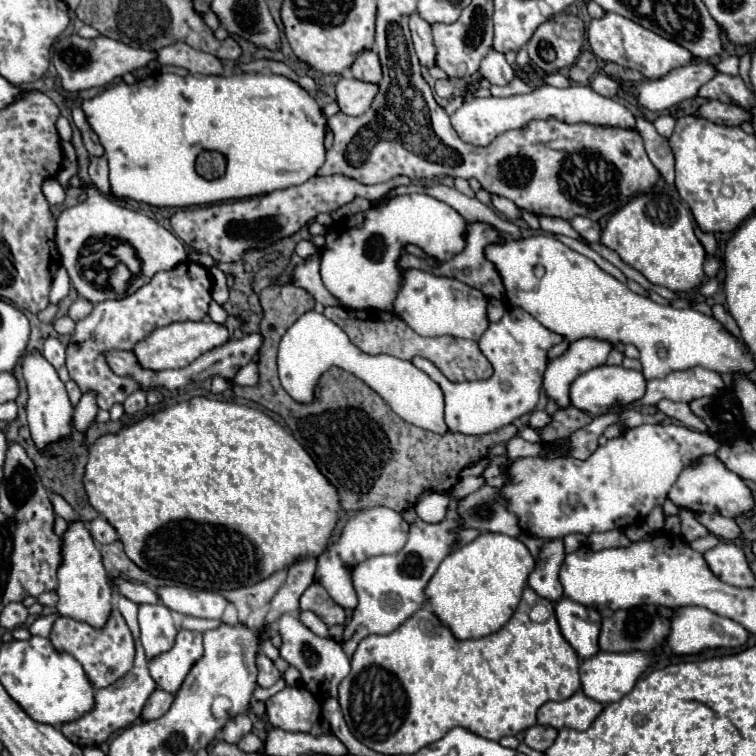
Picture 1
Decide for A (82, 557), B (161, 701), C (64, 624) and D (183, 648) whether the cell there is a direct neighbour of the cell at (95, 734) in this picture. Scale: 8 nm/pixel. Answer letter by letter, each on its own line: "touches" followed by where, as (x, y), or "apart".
A: touches (113, 600)
B: touches (146, 702)
C: touches (134, 649)
D: touches (151, 675)

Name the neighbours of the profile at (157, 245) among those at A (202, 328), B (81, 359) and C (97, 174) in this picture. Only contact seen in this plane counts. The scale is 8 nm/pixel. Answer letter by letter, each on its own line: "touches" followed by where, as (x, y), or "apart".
A: apart
B: touches (169, 269)
C: touches (101, 190)

